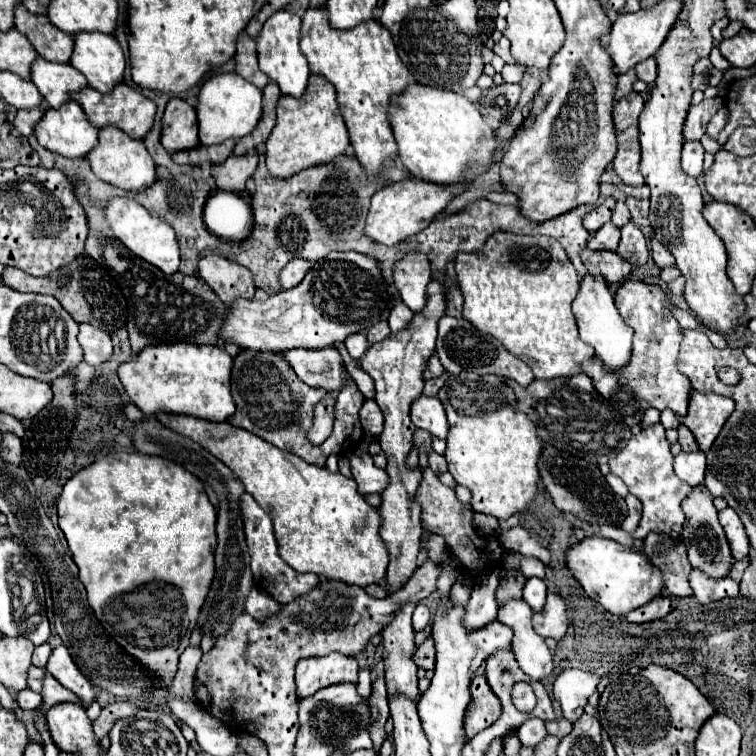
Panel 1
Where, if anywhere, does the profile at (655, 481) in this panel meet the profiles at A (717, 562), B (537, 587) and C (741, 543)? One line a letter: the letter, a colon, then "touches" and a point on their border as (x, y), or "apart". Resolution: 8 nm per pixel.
A: touches (683, 511)
B: apart
C: apart

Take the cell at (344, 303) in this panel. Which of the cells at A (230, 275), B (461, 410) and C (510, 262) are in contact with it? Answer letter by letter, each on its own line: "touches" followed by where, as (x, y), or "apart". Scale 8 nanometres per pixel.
A: touches (238, 298)
B: apart
C: apart

